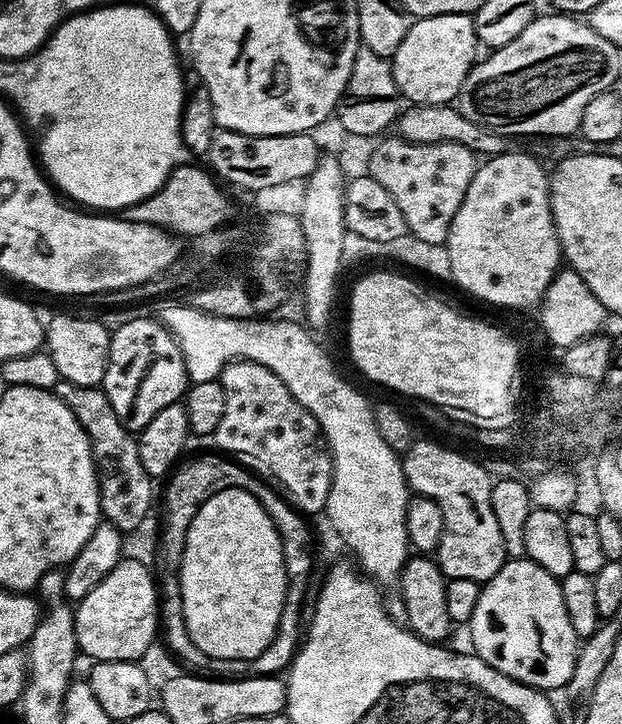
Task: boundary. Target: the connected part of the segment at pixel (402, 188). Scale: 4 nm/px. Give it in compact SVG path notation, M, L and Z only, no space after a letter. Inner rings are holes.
M399 134L392 135L384 138L389 140L381 139L376 144L368 175L394 198L409 233L424 242L444 244L454 214L458 214L458 206L462 206L462 198L466 198L466 190L476 173L478 157L466 146L454 142L419 144L405 140Z

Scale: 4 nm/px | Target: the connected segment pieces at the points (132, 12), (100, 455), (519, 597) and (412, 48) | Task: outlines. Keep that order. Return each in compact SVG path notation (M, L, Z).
M116 4L113 8L101 6L69 15L41 46L37 53L39 62L34 76L26 88L26 94L14 108L19 119L26 125L27 131L34 137L34 148L38 153L38 160L43 171L65 197L68 195L82 203L79 205L92 210L118 212L138 201L145 200L146 197L153 196L181 163L180 152L185 151L185 146L184 141L180 139L180 113L184 111L186 87L184 88L184 80L180 77L180 64L176 61L176 52L172 49L171 39L173 40L173 37L151 7L139 8L136 4Z
M57 380L56 397L74 414L74 418L88 435L92 447L92 460L96 463L96 481L100 483L100 511L107 523L129 534L148 516L152 508L152 484L154 478L146 474L142 458L138 455L138 439L114 414L110 398L103 387L78 386L68 380Z
M505 559L498 574L480 589L471 628L471 651L494 666L494 670L518 682L541 690L560 690L570 674L574 674L578 638L574 626L570 626L570 618L566 618L566 606L562 606L559 579L533 560Z
M459 12L417 19L406 38L402 38L402 46L398 46L390 58L401 97L413 105L455 101L462 82L473 64L477 63L476 48L476 25L471 15Z

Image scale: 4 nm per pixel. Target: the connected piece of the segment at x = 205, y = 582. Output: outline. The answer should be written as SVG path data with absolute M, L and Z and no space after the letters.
M222 488L194 514L180 566L182 610L194 645L211 659L255 662L270 646L288 589L278 530L254 494Z

